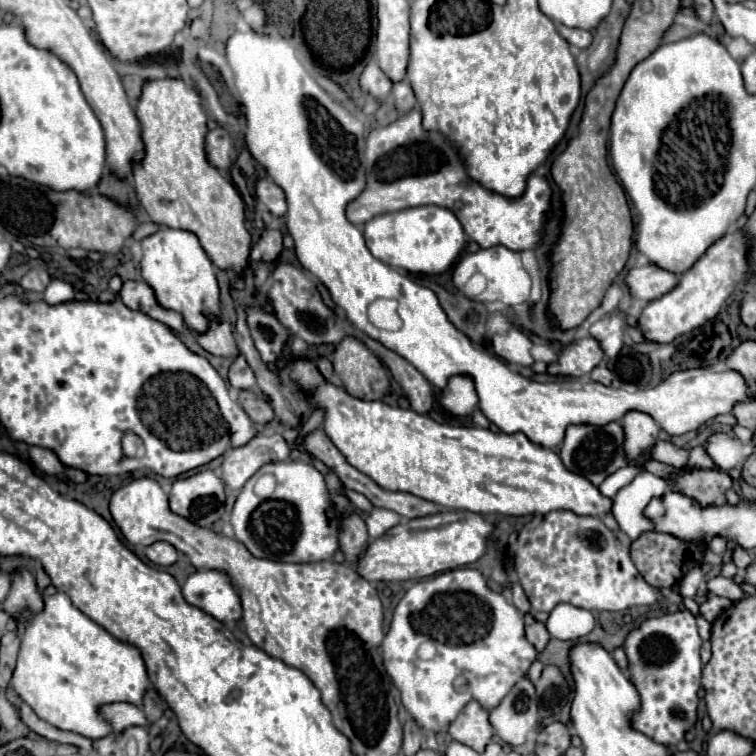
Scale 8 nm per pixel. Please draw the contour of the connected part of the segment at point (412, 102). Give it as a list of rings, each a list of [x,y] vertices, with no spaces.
[[[405,79],[399,83],[393,83],[393,99],[395,99],[395,107],[397,107],[399,115],[411,111],[417,105],[415,93],[413,93],[409,81],[405,81]]]

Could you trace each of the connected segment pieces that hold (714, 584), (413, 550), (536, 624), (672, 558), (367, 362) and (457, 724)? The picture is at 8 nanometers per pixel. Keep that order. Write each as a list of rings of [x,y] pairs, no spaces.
[[[721,575],[711,579],[711,581],[707,581],[707,589],[709,589],[709,593],[725,597],[729,601],[739,601],[739,599],[745,597],[741,587],[733,579],[727,579],[727,577],[721,577]]]
[[[443,511],[431,517],[417,517],[391,527],[383,537],[375,539],[359,559],[357,573],[367,581],[407,581],[423,579],[455,567],[475,563],[483,557],[491,521],[471,511]]]
[[[525,613],[523,617],[525,617],[525,635],[527,635],[527,639],[535,645],[537,651],[543,651],[543,647],[547,645],[549,637],[551,637],[549,631],[545,629],[545,623],[537,621],[531,613]]]
[[[643,533],[631,543],[631,559],[637,565],[641,577],[653,587],[673,587],[679,583],[691,567],[701,565],[705,545],[699,541],[683,541],[669,533]]]
[[[345,337],[335,349],[335,375],[347,393],[365,401],[381,399],[389,391],[389,377],[379,357],[357,337]]]
[[[469,701],[459,717],[449,725],[449,735],[475,751],[483,751],[493,737],[493,727],[487,715],[489,713],[477,701]]]

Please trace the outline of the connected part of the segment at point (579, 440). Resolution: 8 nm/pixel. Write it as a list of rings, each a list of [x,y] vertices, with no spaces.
[[[611,421],[603,427],[597,425],[571,425],[565,431],[565,441],[561,445],[559,457],[563,465],[571,473],[579,473],[587,481],[591,481],[595,487],[613,471],[627,465],[627,455],[623,449],[623,425],[619,421]]]

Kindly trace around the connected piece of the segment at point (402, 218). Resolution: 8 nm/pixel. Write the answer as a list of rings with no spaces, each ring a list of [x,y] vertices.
[[[435,205],[411,207],[403,211],[377,215],[369,223],[365,223],[363,235],[369,251],[377,259],[381,259],[391,267],[423,275],[435,275],[447,271],[455,263],[465,245],[465,231],[457,221],[457,217],[449,209]]]

